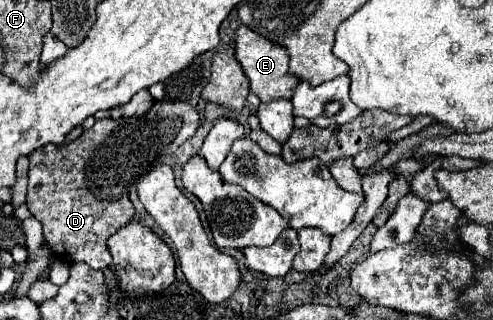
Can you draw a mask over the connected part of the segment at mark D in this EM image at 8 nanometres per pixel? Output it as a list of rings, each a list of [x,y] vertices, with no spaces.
[[[157,101],[157,103],[155,103],[145,115],[141,115],[141,117],[97,119],[95,125],[93,125],[91,129],[83,131],[77,139],[73,139],[73,141],[69,141],[69,143],[63,143],[63,145],[43,145],[43,147],[35,149],[35,151],[29,155],[31,167],[29,167],[27,207],[29,207],[31,215],[33,215],[35,219],[41,221],[41,225],[43,225],[43,235],[45,235],[45,243],[51,247],[55,259],[61,261],[61,263],[67,263],[67,265],[69,265],[69,263],[83,261],[83,263],[87,263],[87,265],[93,267],[93,269],[109,267],[109,265],[111,265],[111,253],[109,253],[109,249],[107,249],[105,243],[107,243],[107,239],[109,239],[111,233],[115,233],[115,231],[119,231],[121,227],[125,227],[125,225],[131,221],[131,217],[133,217],[133,205],[131,205],[131,201],[129,201],[129,187],[137,181],[139,173],[147,173],[147,171],[157,163],[159,157],[163,157],[163,155],[173,155],[173,153],[175,153],[175,151],[177,151],[177,149],[179,149],[179,147],[197,131],[199,123],[201,123],[201,121],[199,121],[199,113],[197,113],[189,103],[179,103],[179,101]]]

